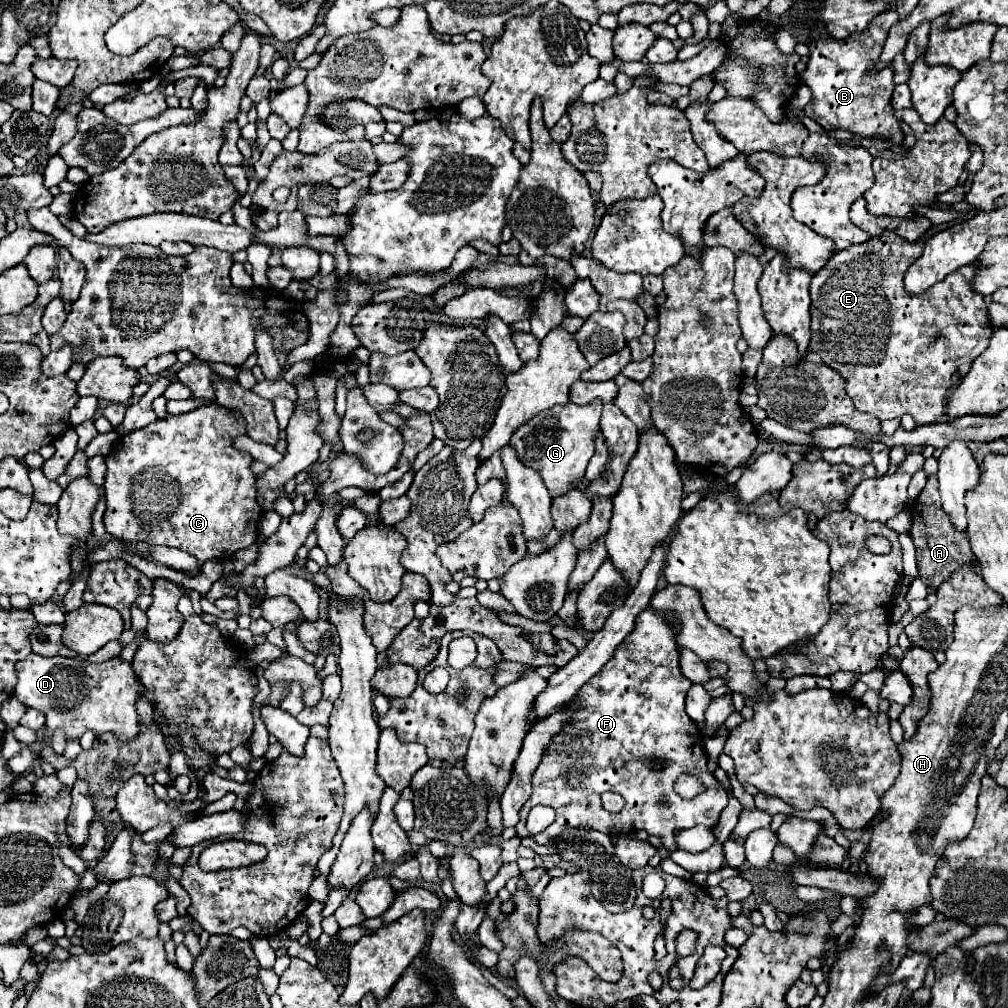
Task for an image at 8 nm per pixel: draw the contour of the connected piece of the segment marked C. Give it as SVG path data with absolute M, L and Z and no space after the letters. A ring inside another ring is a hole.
M208 404L180 416L168 416L148 424L148 430L134 430L120 438L106 460L104 526L112 538L126 542L146 542L176 546L194 554L200 564L208 558L224 560L240 548L258 542L258 520L262 508L256 500L254 474L250 470L252 456L234 448L234 438L246 434L246 420L240 412ZM142 468L166 468L178 484L182 484L182 504L170 520L158 524L138 524L134 508L130 508L130 476L138 476Z

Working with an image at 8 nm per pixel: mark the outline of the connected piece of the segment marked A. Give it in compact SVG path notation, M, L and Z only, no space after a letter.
M928 476L928 482L920 496L914 502L912 508L912 532L910 532L914 544L916 544L916 556L918 556L918 568L924 584L938 588L958 566L964 562L974 562L974 554L968 544L966 532L960 532L954 528L950 516L942 510L942 504L938 500L938 478Z

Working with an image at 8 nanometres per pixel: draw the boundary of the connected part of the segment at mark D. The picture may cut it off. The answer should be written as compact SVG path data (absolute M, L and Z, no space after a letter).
M30 654L16 664L18 682L14 686L14 696L28 708L36 708L46 716L46 746L56 730L62 730L66 738L80 738L86 730L96 736L114 734L118 740L134 740L140 734L140 716L136 712L136 702L144 698L144 686L136 678L132 664L114 656L106 662L90 662L88 658L76 656L54 656L44 658L40 654Z

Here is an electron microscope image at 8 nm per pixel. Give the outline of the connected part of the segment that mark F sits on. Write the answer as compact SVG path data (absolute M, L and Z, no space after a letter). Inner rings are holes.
M646 610L642 616L638 616L638 624L630 636L616 648L614 656L602 666L602 670L592 676L578 692L578 696L584 702L584 710L580 716L576 716L564 730L560 730L552 744L548 746L540 766L536 768L532 776L532 796L530 800L522 806L520 810L520 822L516 824L516 832L520 838L530 836L526 830L526 818L528 812L538 806L550 806L556 812L556 820L552 826L548 826L544 832L534 838L540 845L552 846L557 841L552 840L554 836L562 836L564 830L570 828L588 828L588 830L598 830L608 836L618 836L618 834L632 834L636 830L646 830L650 836L658 836L664 844L666 850L676 850L674 842L674 830L678 828L692 828L696 824L704 824L714 828L718 824L720 812L728 804L728 794L718 780L708 774L706 768L706 752L704 752L704 734L698 730L698 726L686 716L684 712L684 698L686 692L690 690L692 682L684 678L680 670L680 648L676 644L676 636L680 626L676 622L670 624L670 620L658 612L658 610ZM654 760L660 762L662 766L656 768ZM682 774L694 774L698 780L704 784L704 792L694 796L692 800L684 800L674 792L674 782ZM602 792L618 792L624 796L626 806L618 812L606 812L600 804L600 794ZM660 798L666 798L668 804L660 804Z

